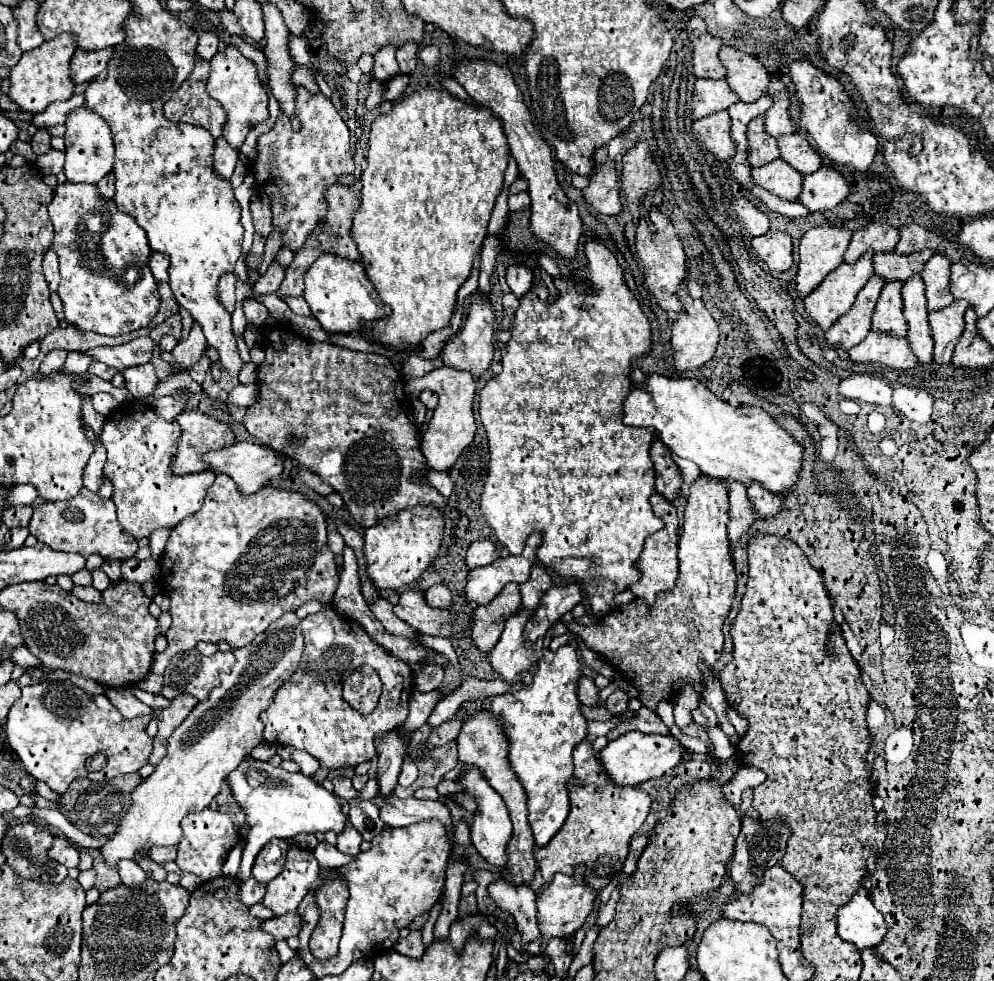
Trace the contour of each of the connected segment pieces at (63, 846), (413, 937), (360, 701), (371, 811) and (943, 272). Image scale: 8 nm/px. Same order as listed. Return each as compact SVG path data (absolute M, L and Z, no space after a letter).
M62 836L54 838L52 848L48 848L48 856L60 864L64 864L66 868L76 868L78 866L78 848L72 846L68 840L64 840Z
M412 930L406 938L398 940L394 950L398 950L402 956L420 958L424 954L424 950L426 950L426 944L422 942L422 932L420 930Z
M360 666L344 682L344 700L350 702L358 712L366 714L376 708L382 682L370 666Z
M352 798L348 800L348 806L350 806L348 818L364 840L372 840L378 832L382 832L382 828L386 828L386 824L378 818L378 806L374 806L372 802Z
M934 254L924 270L922 270L922 280L926 286L926 302L928 302L928 312L938 312L942 308L946 308L948 304L952 304L952 296L950 296L950 260L946 260L946 256L938 256Z

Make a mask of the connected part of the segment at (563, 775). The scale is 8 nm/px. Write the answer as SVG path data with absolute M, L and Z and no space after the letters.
M566 644L556 652L544 650L530 686L522 686L516 692L484 700L484 708L504 724L502 728L508 740L510 768L526 792L528 822L536 846L546 846L570 812L566 782L574 782L572 750L588 734L586 720L580 714L580 702L576 696L578 678L578 654Z

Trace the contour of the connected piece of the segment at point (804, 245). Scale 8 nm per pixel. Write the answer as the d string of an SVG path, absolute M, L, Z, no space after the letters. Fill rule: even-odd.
M834 226L808 230L798 246L800 262L796 274L796 294L808 296L832 270L842 264L842 256L850 244L850 232Z

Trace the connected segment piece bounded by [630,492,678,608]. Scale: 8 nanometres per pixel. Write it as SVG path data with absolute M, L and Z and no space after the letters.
M658 492L652 494L650 502L652 502L652 506L654 506L654 514L656 514L658 518L662 518L666 526L664 526L662 530L658 530L656 534L650 534L650 536L646 538L644 550L642 550L640 560L638 560L638 568L640 568L642 576L640 576L638 584L634 584L634 588L630 588L630 592L632 592L636 598L644 600L648 608L654 604L654 598L656 598L658 592L662 592L662 590L672 590L674 584L676 584L676 580L678 580L678 556L676 556L676 550L678 550L678 548L676 548L676 546L678 546L678 514L676 514L676 508L674 508L664 496L660 496Z

